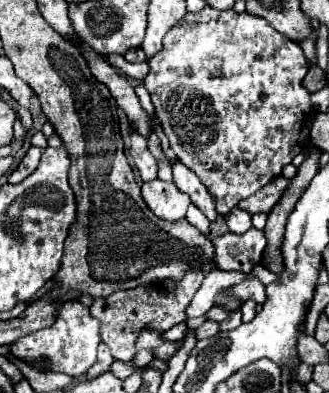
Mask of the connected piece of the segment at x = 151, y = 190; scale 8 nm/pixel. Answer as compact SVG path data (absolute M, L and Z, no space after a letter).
M162 179L142 183L142 197L154 215L168 221L182 219L192 203L190 197L182 193L174 183Z

